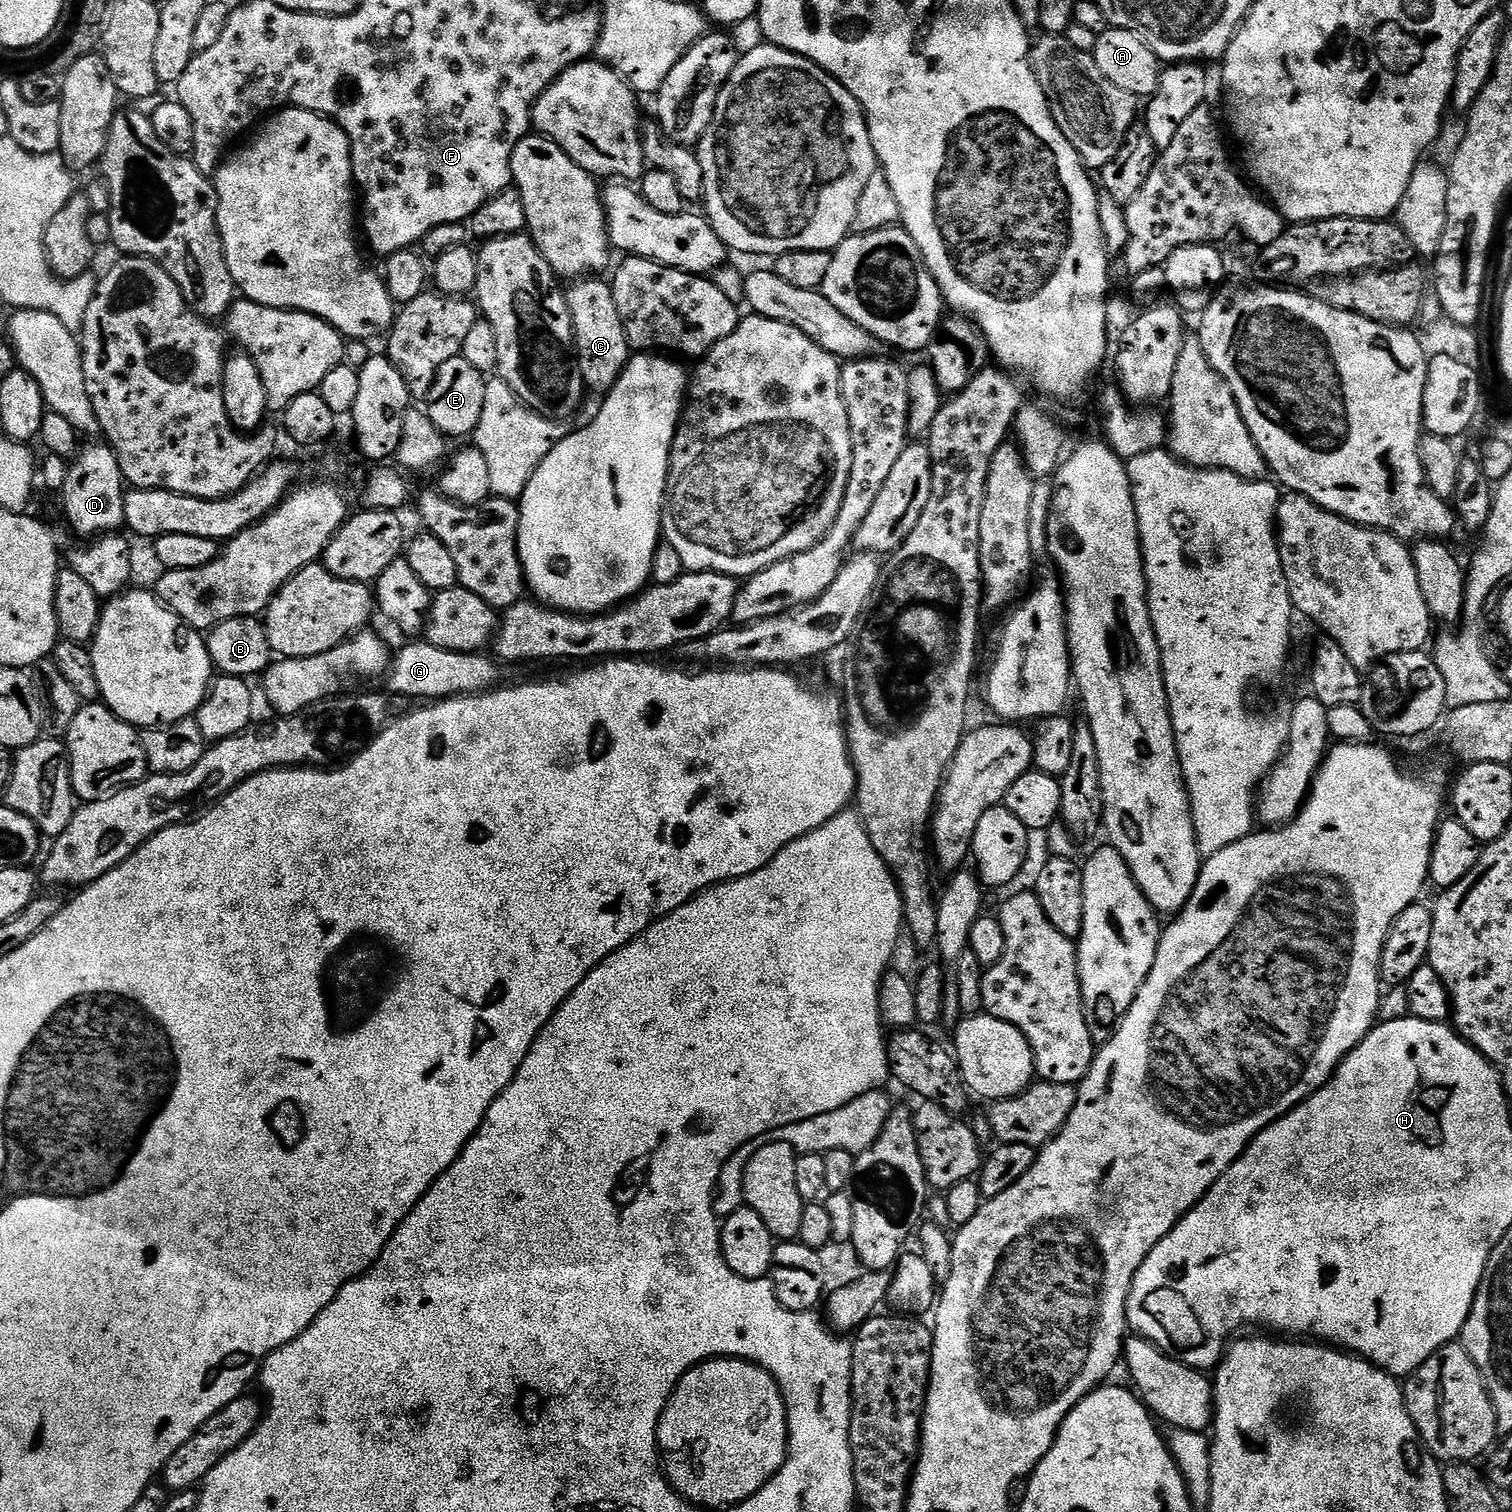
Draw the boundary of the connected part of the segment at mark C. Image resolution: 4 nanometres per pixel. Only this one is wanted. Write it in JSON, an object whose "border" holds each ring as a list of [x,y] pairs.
{"border":[[[580,278],[567,285],[568,309],[576,335],[576,357],[582,370],[584,387],[589,393],[606,394],[618,382],[633,355],[628,345],[626,330],[622,326],[622,314],[618,314],[618,302],[614,302],[612,285],[604,278]]]}

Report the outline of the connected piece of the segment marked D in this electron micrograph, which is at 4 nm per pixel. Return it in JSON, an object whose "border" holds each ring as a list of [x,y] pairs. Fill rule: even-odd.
{"border":[[[88,442],[77,451],[69,463],[66,482],[62,489],[64,496],[64,516],[68,524],[84,538],[99,538],[116,534],[125,527],[124,497],[126,481],[118,466],[118,458],[107,443]]]}

